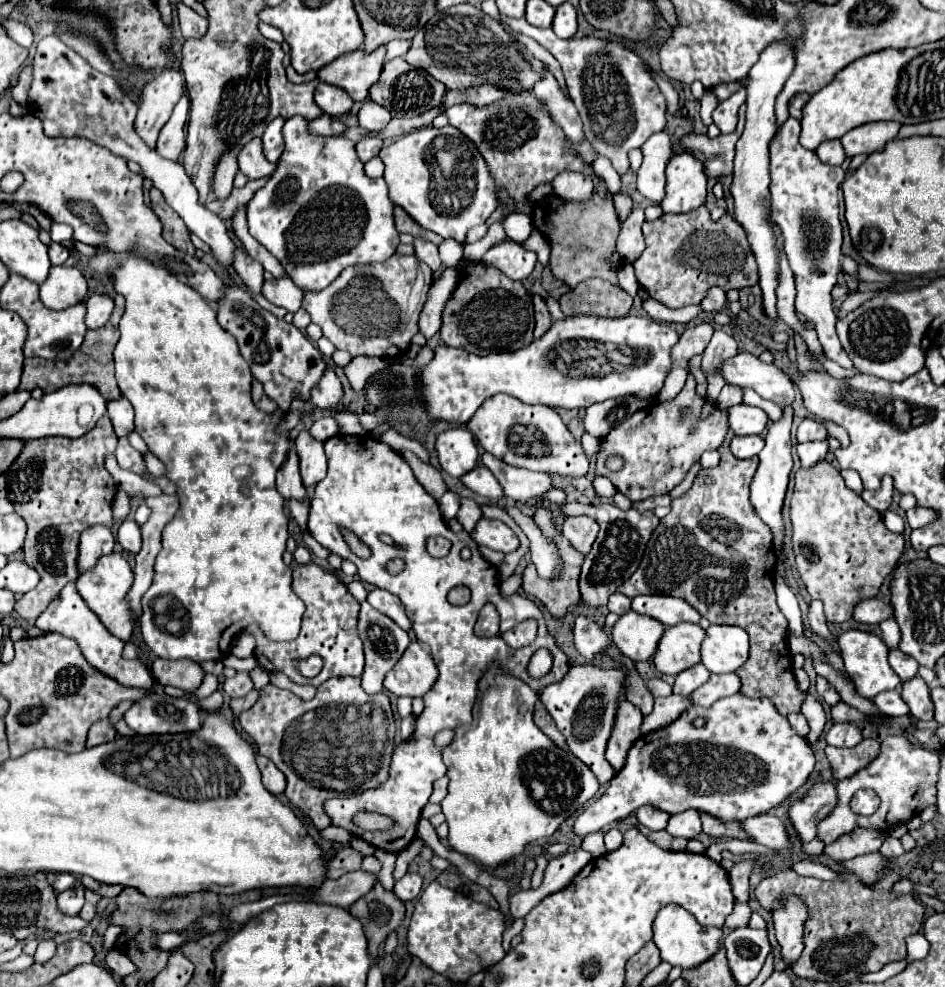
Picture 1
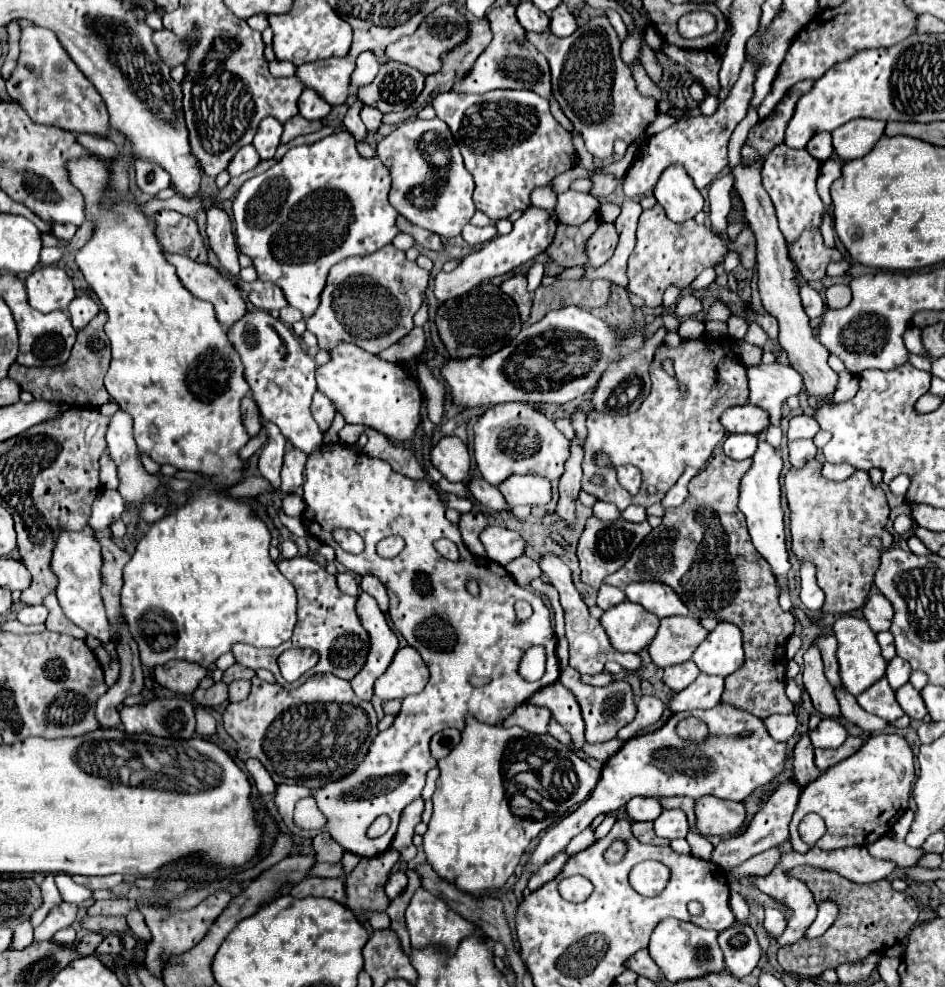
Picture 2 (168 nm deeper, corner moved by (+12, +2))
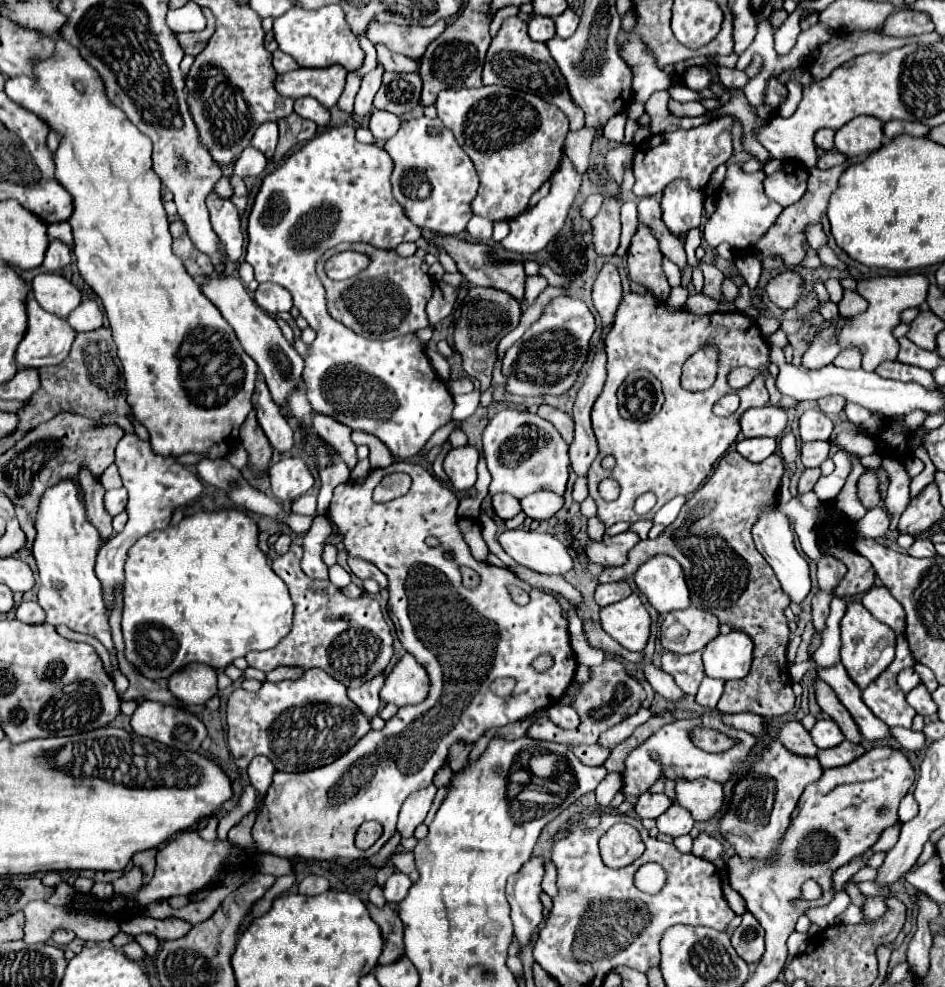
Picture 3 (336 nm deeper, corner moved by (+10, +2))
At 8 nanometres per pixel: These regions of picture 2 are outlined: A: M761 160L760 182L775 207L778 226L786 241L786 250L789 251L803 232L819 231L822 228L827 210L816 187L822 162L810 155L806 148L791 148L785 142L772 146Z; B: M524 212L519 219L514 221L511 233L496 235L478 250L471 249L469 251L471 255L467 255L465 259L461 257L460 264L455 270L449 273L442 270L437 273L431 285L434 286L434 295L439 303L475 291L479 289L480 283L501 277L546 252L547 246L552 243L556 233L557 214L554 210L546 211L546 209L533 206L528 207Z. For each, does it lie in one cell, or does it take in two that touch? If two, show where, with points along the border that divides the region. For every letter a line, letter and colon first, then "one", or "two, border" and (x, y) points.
A: one
B: one

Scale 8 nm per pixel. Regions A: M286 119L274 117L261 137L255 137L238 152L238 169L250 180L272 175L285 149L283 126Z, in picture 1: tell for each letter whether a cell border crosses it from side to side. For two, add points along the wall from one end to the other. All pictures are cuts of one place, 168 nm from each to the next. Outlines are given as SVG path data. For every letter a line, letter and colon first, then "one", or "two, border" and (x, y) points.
A: two, border (260, 137), (262, 153), (275, 163)

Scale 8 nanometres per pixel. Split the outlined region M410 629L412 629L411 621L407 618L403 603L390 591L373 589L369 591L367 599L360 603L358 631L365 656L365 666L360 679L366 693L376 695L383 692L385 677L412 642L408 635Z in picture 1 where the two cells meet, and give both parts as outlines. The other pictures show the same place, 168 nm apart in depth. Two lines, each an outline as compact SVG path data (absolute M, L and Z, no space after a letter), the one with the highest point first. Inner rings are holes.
M376 588L369 591L366 599L373 608L380 613L387 615L392 621L397 623L404 631L412 629L411 621L407 618L405 607L399 597L396 597L390 591Z
M366 600L360 603L358 631L364 646L365 656L365 666L360 678L363 690L368 694L376 695L383 692L385 677L393 669L393 666L399 662L407 646L412 641L408 635L408 631L404 631L401 627L398 627L395 621L375 610Z

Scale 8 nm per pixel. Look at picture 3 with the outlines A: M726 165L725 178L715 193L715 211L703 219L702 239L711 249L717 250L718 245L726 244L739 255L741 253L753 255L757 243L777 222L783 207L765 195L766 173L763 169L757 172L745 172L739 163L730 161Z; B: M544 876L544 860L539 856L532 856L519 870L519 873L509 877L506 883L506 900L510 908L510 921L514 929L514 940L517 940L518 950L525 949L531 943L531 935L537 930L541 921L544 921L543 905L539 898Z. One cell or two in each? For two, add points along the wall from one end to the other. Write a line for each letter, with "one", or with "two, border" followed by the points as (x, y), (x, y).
A: one
B: one

